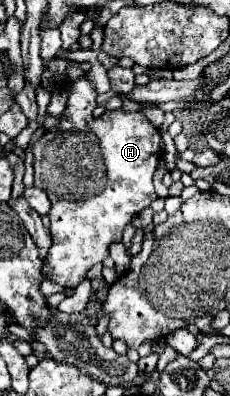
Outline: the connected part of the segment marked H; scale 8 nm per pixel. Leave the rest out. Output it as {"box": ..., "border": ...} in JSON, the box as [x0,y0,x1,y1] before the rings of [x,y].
{"box":[33,78,161,288],"border":[[[81,78],[81,80],[77,80],[77,82],[71,82],[69,86],[71,86],[71,92],[69,92],[67,108],[65,108],[65,112],[63,112],[63,116],[61,116],[61,124],[59,124],[57,128],[53,128],[53,130],[47,130],[47,132],[43,134],[43,138],[33,146],[33,154],[35,154],[33,166],[35,166],[35,186],[37,186],[39,190],[43,190],[43,192],[49,196],[49,200],[51,200],[49,218],[51,218],[53,246],[49,248],[49,252],[47,252],[47,256],[45,256],[45,262],[43,262],[43,276],[49,278],[49,280],[53,280],[55,284],[61,284],[63,288],[77,288],[77,286],[85,280],[87,272],[89,272],[95,264],[101,264],[101,262],[109,256],[109,246],[111,246],[113,242],[121,242],[121,234],[123,234],[125,226],[133,220],[133,216],[139,214],[141,210],[149,208],[151,202],[157,198],[157,194],[155,194],[155,190],[153,190],[153,174],[155,174],[155,170],[157,170],[159,156],[161,156],[161,134],[159,134],[159,130],[147,120],[147,116],[145,116],[141,110],[137,110],[137,112],[113,110],[113,112],[105,112],[105,114],[99,116],[99,118],[93,118],[91,110],[95,108],[95,100],[93,100],[93,98],[97,96],[97,92],[95,92],[95,88],[91,86],[91,82],[87,82],[85,78]]]}

